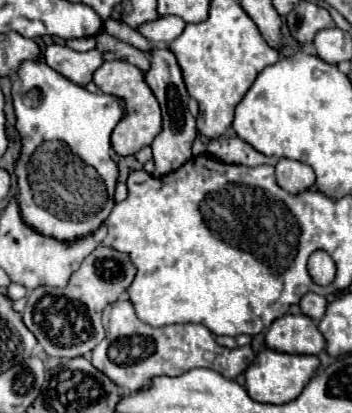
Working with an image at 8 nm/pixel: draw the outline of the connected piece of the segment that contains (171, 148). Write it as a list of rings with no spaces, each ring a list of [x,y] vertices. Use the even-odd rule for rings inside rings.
[[[151,47],[149,49],[149,61],[151,67],[145,73],[145,83],[151,87],[153,95],[157,97],[161,111],[163,111],[163,131],[155,137],[151,149],[153,149],[153,161],[155,161],[155,177],[163,177],[175,169],[179,169],[179,165],[187,163],[193,155],[191,155],[191,143],[197,137],[197,127],[195,127],[195,117],[189,113],[187,103],[189,103],[189,93],[185,89],[183,77],[181,77],[181,69],[179,63],[175,59],[175,55],[171,53],[171,49],[167,47]]]

